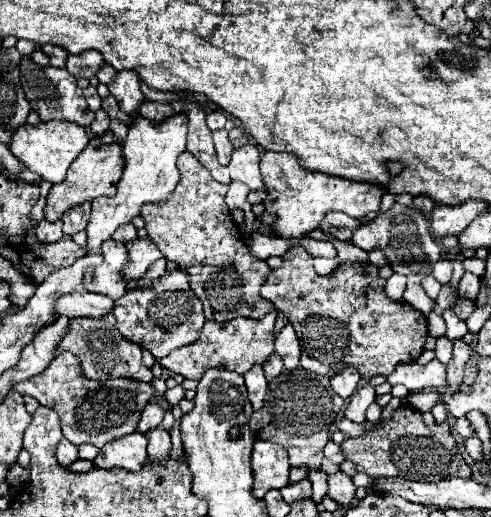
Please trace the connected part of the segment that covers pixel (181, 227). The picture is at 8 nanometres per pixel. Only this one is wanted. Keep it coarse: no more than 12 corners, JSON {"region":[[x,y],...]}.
{"region":[[190,152],[144,204],[148,238],[190,274],[208,320],[260,318],[270,266],[248,252]]}

